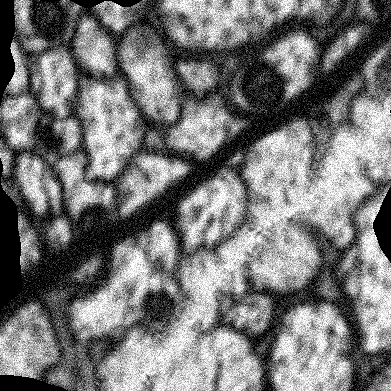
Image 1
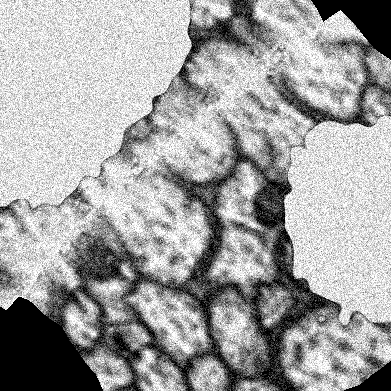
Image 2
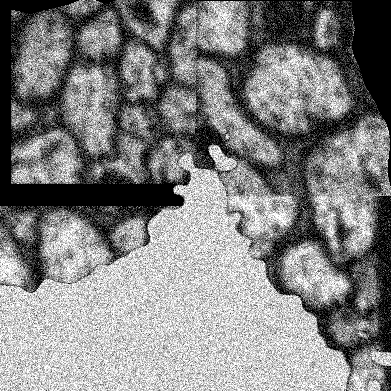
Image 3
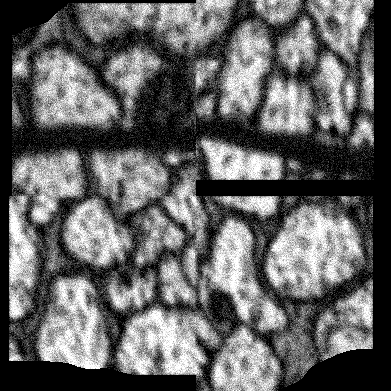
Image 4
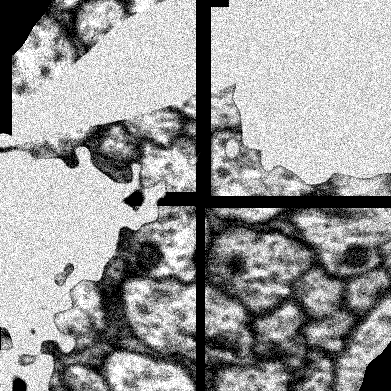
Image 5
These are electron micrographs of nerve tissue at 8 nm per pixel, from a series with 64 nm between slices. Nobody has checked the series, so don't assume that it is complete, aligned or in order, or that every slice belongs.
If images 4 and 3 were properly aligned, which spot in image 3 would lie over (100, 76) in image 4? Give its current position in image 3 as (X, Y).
(108, 239)

